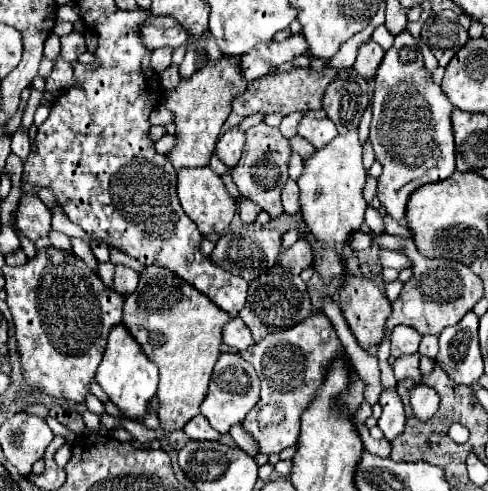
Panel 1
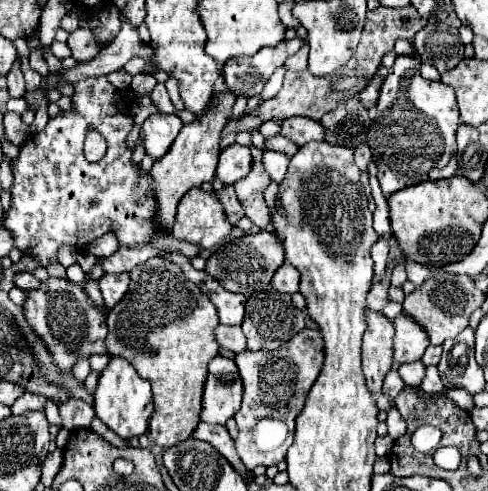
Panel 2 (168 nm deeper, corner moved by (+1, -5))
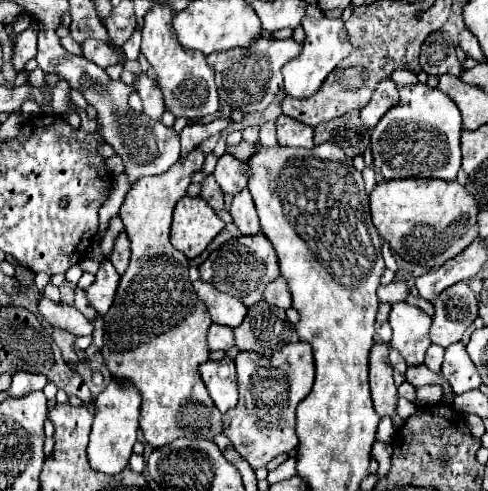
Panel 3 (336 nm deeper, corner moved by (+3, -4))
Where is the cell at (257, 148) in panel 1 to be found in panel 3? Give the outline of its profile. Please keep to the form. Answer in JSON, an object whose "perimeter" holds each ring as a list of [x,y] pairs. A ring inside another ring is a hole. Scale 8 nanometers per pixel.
{"perimeter":[[[244,188],[240,194],[234,196],[232,206],[230,206],[230,214],[232,214],[236,228],[244,236],[254,236],[260,232],[260,224],[256,220],[256,208],[252,204],[252,196],[250,196],[248,188]]]}

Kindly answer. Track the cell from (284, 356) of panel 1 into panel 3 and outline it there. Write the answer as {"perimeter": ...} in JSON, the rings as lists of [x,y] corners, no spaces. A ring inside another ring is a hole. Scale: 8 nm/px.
{"perimeter":[[[296,342],[284,346],[280,352],[274,352],[272,356],[260,356],[256,352],[240,352],[236,356],[236,370],[238,370],[238,390],[240,400],[238,404],[228,410],[222,416],[222,432],[230,438],[234,450],[256,470],[266,466],[274,456],[282,452],[290,452],[298,446],[296,436],[296,406],[300,400],[304,400],[310,394],[310,388],[314,384],[314,358],[312,348],[306,342]]]}

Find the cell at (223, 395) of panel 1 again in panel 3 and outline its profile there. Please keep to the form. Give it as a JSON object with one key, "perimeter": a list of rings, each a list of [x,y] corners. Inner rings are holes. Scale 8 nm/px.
{"perimeter":[[[220,360],[220,362],[204,362],[200,366],[200,376],[210,392],[210,398],[214,400],[216,408],[226,414],[230,408],[238,402],[238,386],[236,386],[236,368],[232,360]]]}

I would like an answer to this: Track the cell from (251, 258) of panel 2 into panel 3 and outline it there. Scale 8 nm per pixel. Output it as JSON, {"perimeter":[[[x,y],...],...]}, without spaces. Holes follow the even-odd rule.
{"perimeter":[[[262,232],[254,236],[240,236],[230,240],[228,244],[222,244],[208,256],[206,262],[198,266],[198,270],[200,270],[200,280],[206,280],[218,292],[240,298],[246,306],[254,306],[256,302],[260,302],[266,284],[280,276],[280,268],[276,268],[276,254],[272,252],[272,244],[268,244],[268,238]]]}

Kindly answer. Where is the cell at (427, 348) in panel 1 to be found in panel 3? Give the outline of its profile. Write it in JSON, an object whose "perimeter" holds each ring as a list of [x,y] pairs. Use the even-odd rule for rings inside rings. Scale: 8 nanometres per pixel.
{"perimeter":[[[432,344],[432,346],[426,350],[426,360],[424,360],[424,364],[426,364],[432,372],[440,372],[442,358],[444,358],[444,348]]]}

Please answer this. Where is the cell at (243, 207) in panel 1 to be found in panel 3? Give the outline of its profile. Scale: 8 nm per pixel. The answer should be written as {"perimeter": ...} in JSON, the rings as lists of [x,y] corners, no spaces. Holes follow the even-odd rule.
{"perimeter":[[[206,176],[202,180],[202,190],[200,190],[200,196],[208,202],[208,206],[212,206],[214,210],[222,210],[222,192],[220,192],[220,186],[216,184],[214,176]]]}

